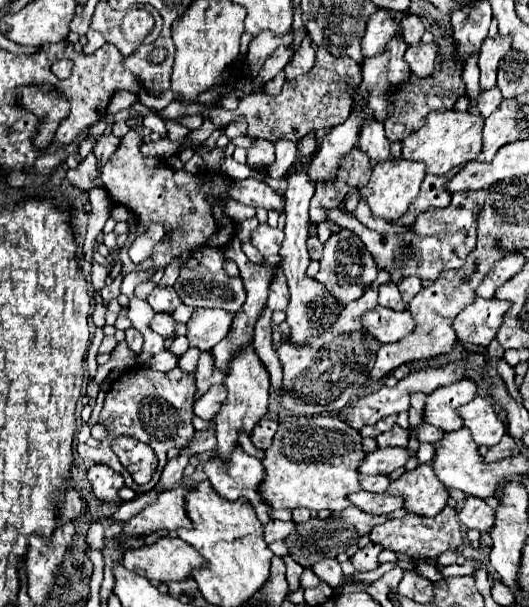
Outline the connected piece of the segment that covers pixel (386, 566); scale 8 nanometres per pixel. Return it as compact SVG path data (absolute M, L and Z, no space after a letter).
M383 563L379 565L377 569L366 572L356 571L352 576L343 576L346 583L351 583L354 580L361 581L363 583L371 583L378 580L380 577L383 577L387 571L391 571L393 567L397 567L397 563Z

